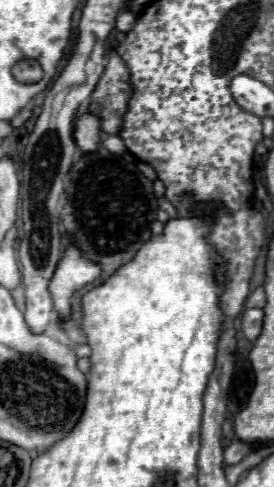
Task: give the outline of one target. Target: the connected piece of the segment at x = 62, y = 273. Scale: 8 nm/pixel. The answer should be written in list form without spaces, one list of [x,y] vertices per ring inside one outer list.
[[[76,247],[66,249],[66,257],[60,261],[52,281],[50,281],[50,293],[54,297],[56,311],[60,319],[70,317],[70,297],[74,289],[80,289],[94,279],[100,277],[100,267],[90,263],[86,257],[82,257],[82,251]]]

